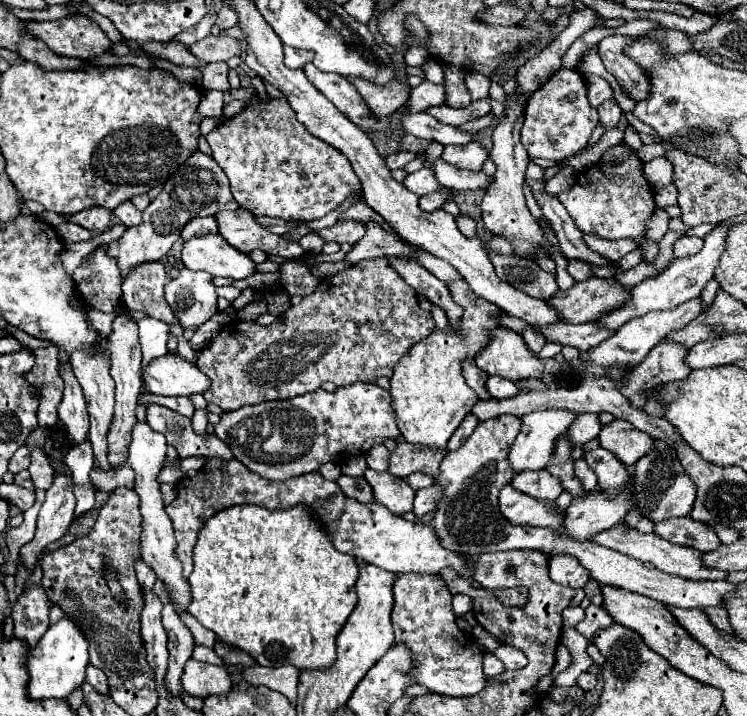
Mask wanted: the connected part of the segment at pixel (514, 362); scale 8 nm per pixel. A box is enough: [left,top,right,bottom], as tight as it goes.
[476,327,542,381]

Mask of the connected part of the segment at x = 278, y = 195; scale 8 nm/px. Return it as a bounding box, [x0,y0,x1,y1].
[206,97,362,221]

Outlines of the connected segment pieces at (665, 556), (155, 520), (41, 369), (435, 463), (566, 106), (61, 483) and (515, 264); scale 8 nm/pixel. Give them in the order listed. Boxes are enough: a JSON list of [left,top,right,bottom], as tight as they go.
[[590,525,728,579],[128,421,190,611],[24,347,62,427],[388,443,446,479],[522,67,598,161],[20,477,76,575],[484,243,558,301]]

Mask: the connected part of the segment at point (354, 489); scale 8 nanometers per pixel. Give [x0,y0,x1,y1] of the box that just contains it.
[336,475,374,503]

